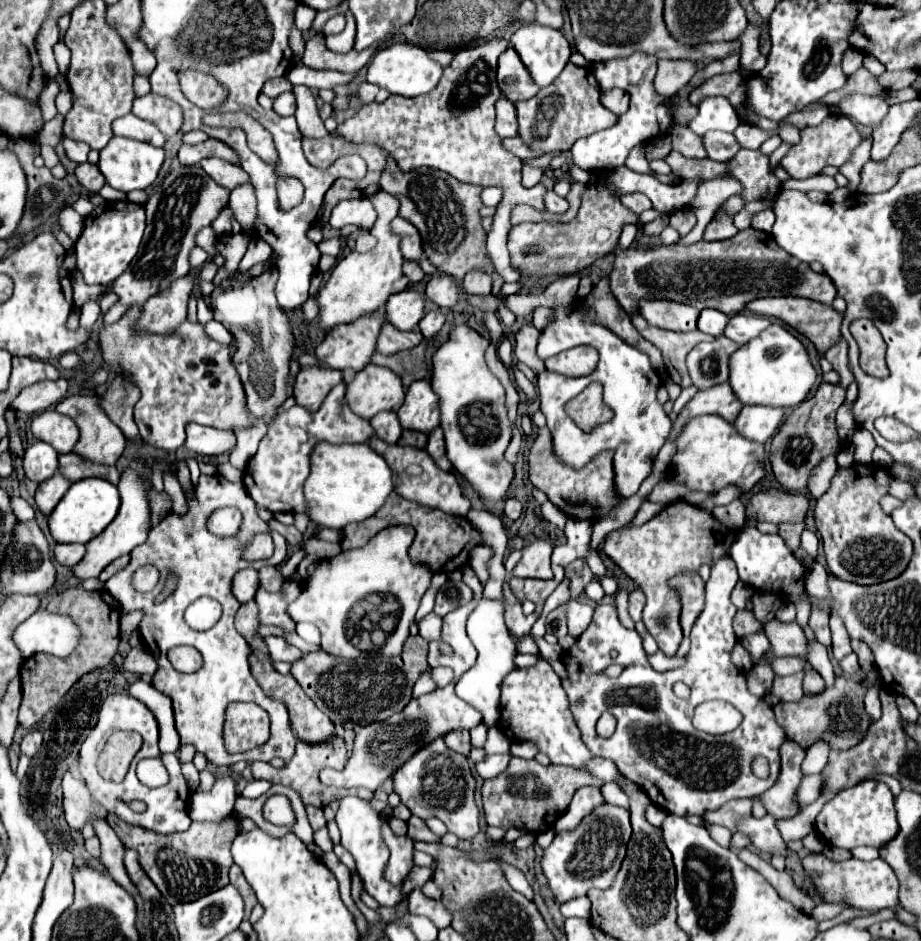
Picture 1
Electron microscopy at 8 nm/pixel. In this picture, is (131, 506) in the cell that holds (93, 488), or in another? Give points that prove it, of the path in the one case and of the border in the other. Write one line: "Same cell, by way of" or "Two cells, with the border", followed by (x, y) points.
Two cells, with the border (85, 544), (88, 544), (94, 537), (100, 536), (117, 517), (121, 505), (117, 485)

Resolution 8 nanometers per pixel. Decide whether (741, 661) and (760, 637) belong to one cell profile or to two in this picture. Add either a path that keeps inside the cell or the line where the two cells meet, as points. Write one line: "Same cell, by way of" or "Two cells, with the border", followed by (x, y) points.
Two cells, with the border (739, 641), (741, 642), (743, 647), (745, 647), (745, 649), (749, 651), (753, 665)

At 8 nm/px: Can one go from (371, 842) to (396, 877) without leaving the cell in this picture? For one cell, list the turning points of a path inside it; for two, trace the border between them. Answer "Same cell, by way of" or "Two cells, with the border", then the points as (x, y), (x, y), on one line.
Two cells, with the border (388, 823), (383, 824), (381, 828), (381, 836), (386, 845), (390, 847), (389, 861), (384, 871), (384, 877), (392, 885), (403, 885)

